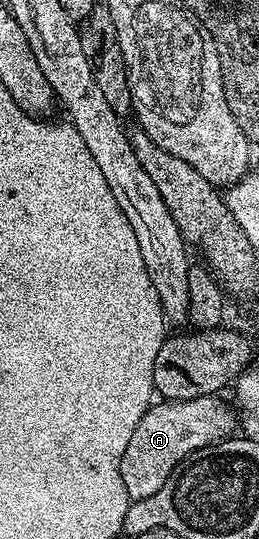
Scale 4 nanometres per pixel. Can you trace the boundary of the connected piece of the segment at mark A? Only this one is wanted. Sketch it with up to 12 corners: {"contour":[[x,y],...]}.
{"contour":[[218,395],[155,402],[120,461],[131,500],[235,434]]}

